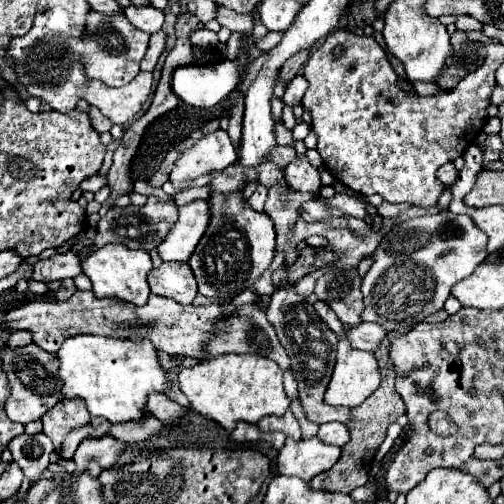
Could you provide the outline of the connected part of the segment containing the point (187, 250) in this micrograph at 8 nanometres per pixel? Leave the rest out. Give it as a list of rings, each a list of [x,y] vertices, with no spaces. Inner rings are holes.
[[[194,200],[180,206],[178,220],[172,224],[166,240],[156,248],[164,262],[186,262],[200,242],[210,222],[210,202]]]

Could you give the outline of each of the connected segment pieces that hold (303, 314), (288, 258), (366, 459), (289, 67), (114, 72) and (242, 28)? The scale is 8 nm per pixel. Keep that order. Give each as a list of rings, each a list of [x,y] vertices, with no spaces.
[[[280,286],[274,290],[274,294],[270,296],[270,304],[266,306],[266,318],[274,326],[286,352],[290,352],[292,372],[294,372],[294,378],[296,378],[298,390],[300,390],[300,404],[302,404],[304,412],[308,414],[308,420],[314,420],[318,424],[334,422],[334,420],[348,424],[352,408],[342,408],[342,406],[332,408],[332,406],[324,404],[324,388],[328,386],[328,380],[332,376],[338,336],[334,332],[330,332],[330,328],[322,322],[322,318],[316,314],[314,306],[306,298],[302,298],[300,294],[294,292],[294,286]]]
[[[274,188],[274,192],[268,192],[268,200],[264,206],[264,212],[274,222],[276,230],[276,250],[284,252],[284,264],[292,266],[298,258],[296,246],[290,244],[290,228],[296,224],[298,218],[298,206],[312,196],[306,196],[302,192],[294,192],[292,188]]]
[[[412,327],[398,328],[386,337],[386,340],[380,344],[376,358],[378,358],[378,364],[380,364],[380,372],[382,372],[382,384],[380,388],[364,402],[360,404],[358,408],[354,408],[354,420],[348,424],[350,428],[350,444],[346,444],[342,448],[342,456],[340,460],[336,462],[334,468],[330,468],[328,472],[322,472],[318,476],[314,476],[314,480],[308,482],[308,486],[312,490],[324,490],[324,492],[342,492],[342,494],[350,494],[354,488],[358,486],[364,486],[368,482],[368,476],[370,476],[370,468],[372,468],[372,460],[374,460],[374,454],[378,450],[378,446],[384,442],[386,438],[386,430],[392,422],[396,422],[404,412],[406,412],[406,406],[402,402],[402,396],[396,392],[394,388],[394,382],[396,382],[396,370],[394,370],[394,364],[390,360],[390,344],[392,339],[408,332]]]
[[[298,52],[298,56],[292,56],[284,66],[282,66],[282,70],[280,70],[280,82],[282,84],[288,84],[296,74],[300,74],[300,68],[306,64],[306,60],[308,60],[308,56],[310,56],[310,52]]]
[[[90,12],[86,36],[84,36],[84,52],[82,52],[82,64],[88,72],[88,78],[102,80],[110,86],[124,86],[136,78],[140,72],[140,60],[146,54],[150,34],[138,30],[128,22],[128,18],[122,16],[102,16],[100,12]]]
[[[218,8],[218,18],[216,18],[224,28],[240,34],[250,34],[254,30],[254,14],[238,14],[228,8]]]

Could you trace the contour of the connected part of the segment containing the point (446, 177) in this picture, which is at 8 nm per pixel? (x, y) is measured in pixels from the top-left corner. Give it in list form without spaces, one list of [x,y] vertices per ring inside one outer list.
[[[444,164],[438,168],[438,180],[440,180],[445,186],[450,187],[456,181],[458,177],[458,170],[454,168],[454,164]]]

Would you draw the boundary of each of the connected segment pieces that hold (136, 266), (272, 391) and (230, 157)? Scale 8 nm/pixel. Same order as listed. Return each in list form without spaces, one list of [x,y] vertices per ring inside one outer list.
[[[110,244],[86,256],[82,262],[82,270],[92,280],[94,284],[92,290],[96,296],[118,298],[118,300],[124,300],[136,306],[144,306],[148,302],[150,288],[148,288],[146,276],[152,270],[152,260],[148,252],[144,250],[130,250],[124,244]]]
[[[222,354],[212,360],[204,360],[192,368],[180,372],[180,390],[190,400],[190,406],[210,420],[218,422],[226,430],[232,430],[236,422],[256,424],[264,416],[282,416],[290,400],[282,386],[282,368],[276,362],[258,354]]]
[[[216,130],[214,134],[204,136],[196,146],[192,146],[180,156],[176,168],[170,174],[170,182],[176,190],[184,190],[198,176],[224,170],[236,160],[236,144],[224,130]]]

